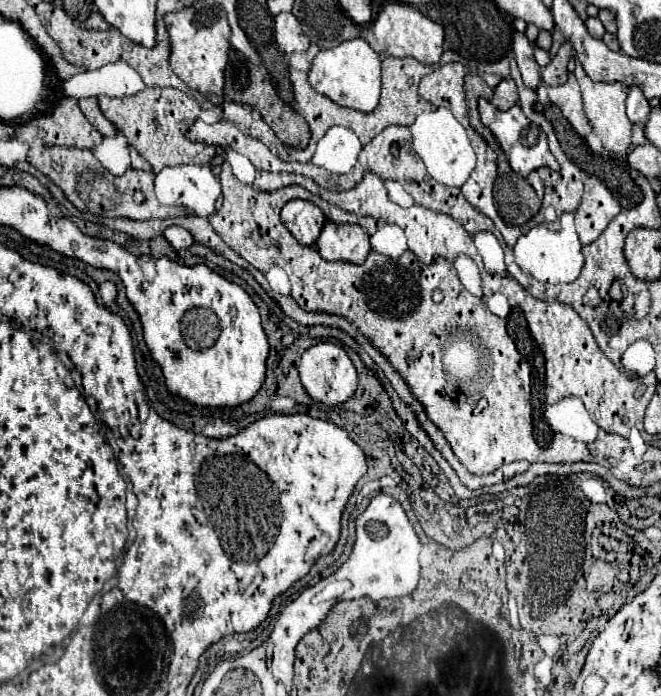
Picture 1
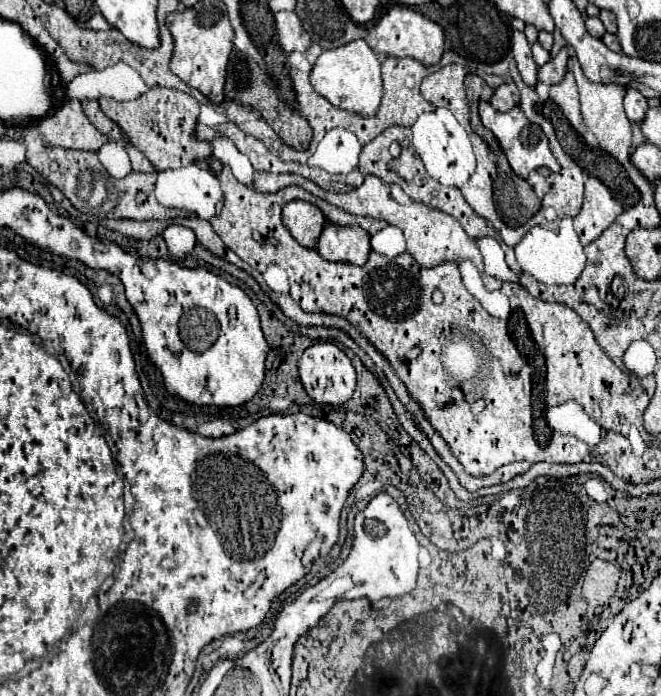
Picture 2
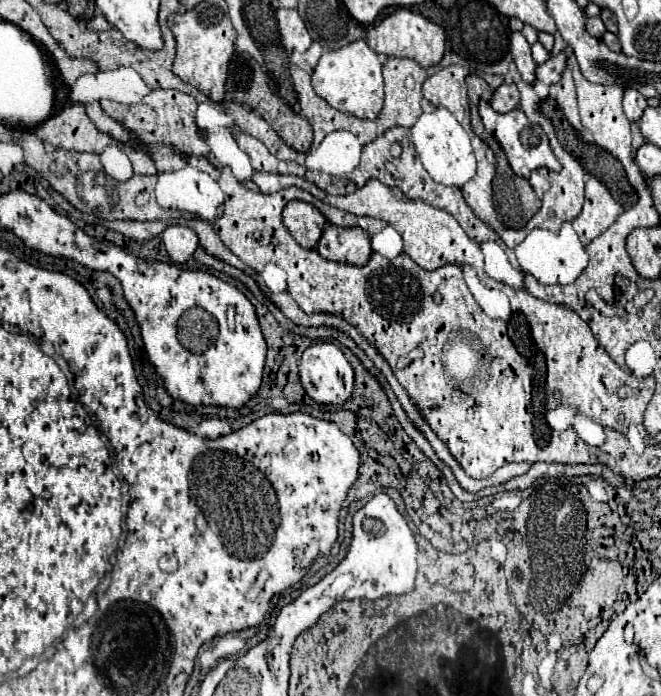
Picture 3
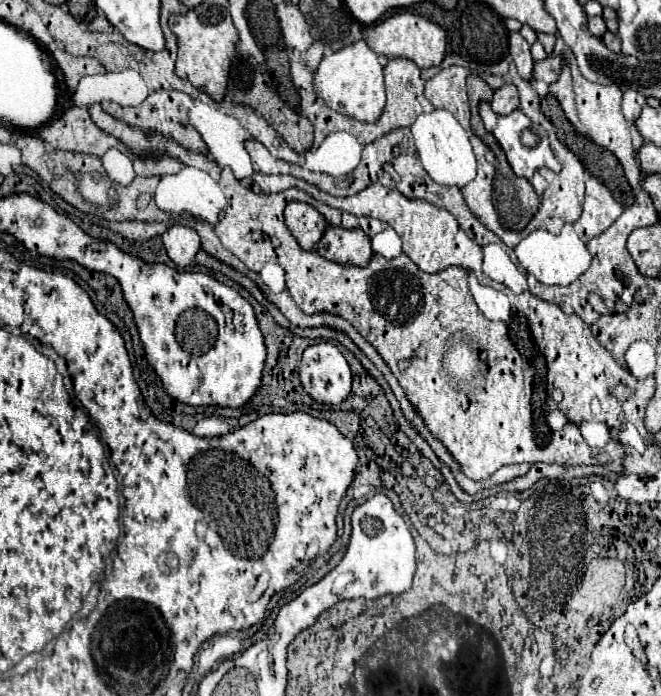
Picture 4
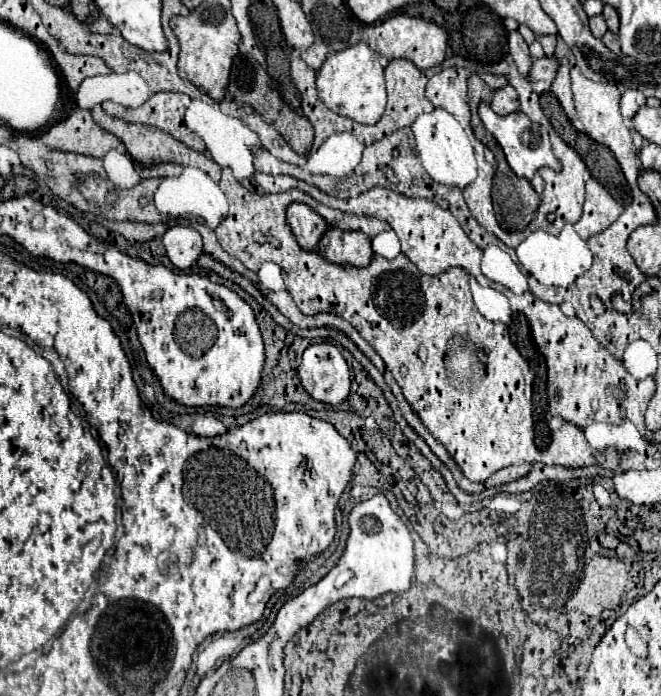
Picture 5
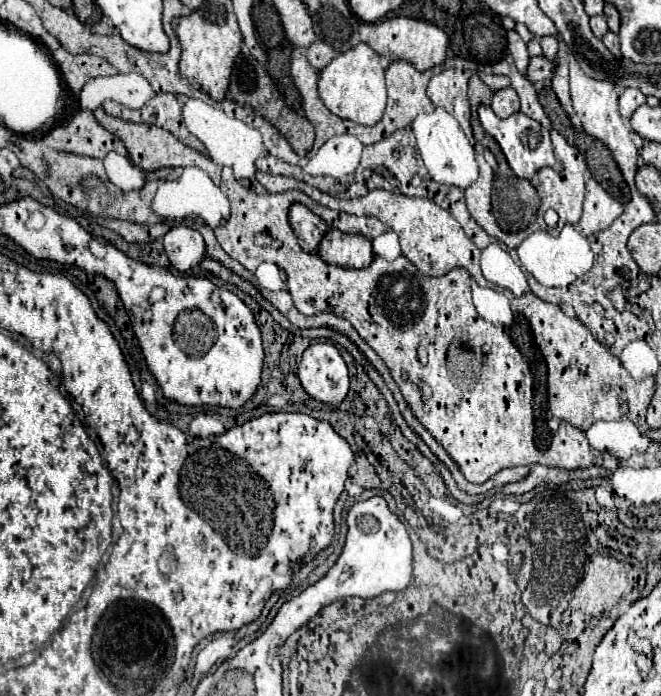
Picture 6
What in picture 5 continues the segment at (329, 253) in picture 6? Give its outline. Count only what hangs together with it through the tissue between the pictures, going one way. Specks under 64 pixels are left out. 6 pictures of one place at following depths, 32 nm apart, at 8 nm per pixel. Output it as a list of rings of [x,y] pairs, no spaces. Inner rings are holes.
[[[328,228],[318,244],[318,254],[332,264],[364,268],[374,258],[372,242],[362,232],[344,232],[340,228]]]

